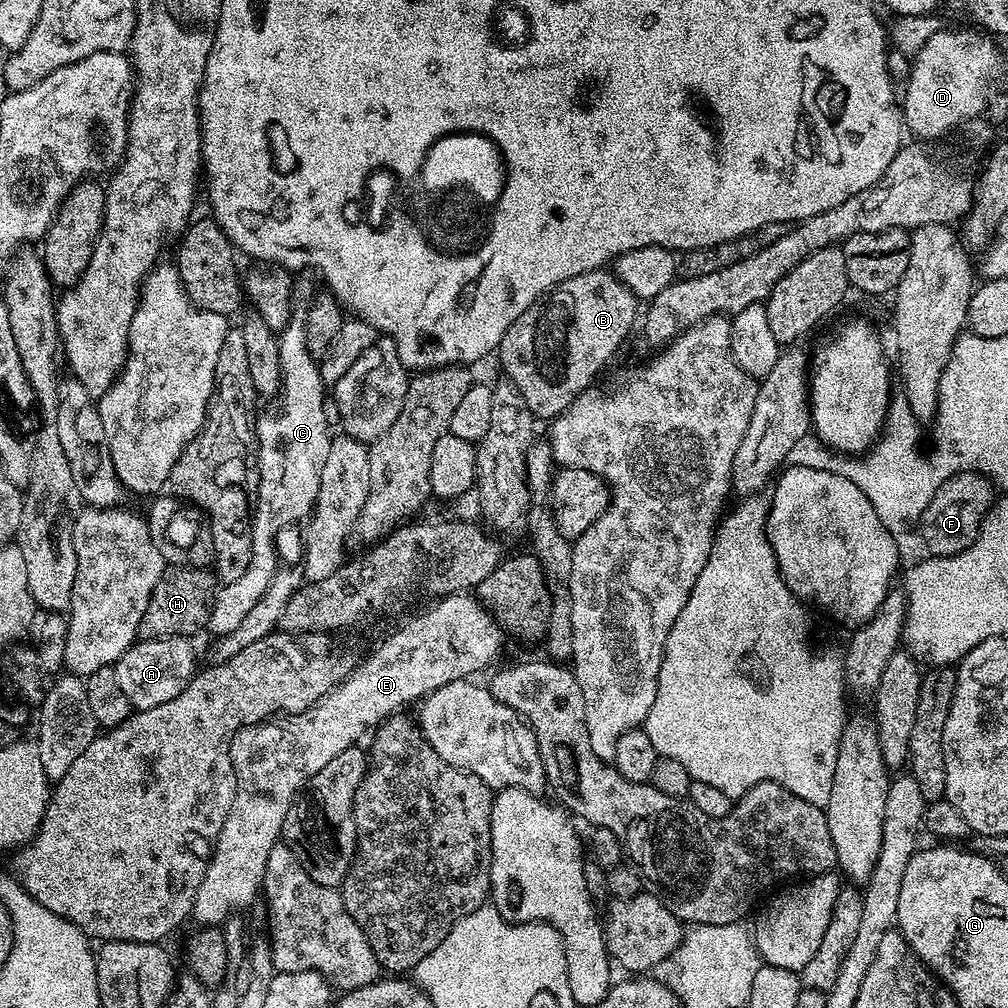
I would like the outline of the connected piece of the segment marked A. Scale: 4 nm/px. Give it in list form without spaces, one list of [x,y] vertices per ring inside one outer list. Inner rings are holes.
[[[154,636],[141,639],[128,648],[126,654],[122,654],[122,658],[114,665],[116,677],[122,694],[126,694],[133,709],[162,706],[162,702],[170,702],[170,698],[178,698],[178,694],[182,694],[184,687],[191,682],[198,671],[196,652],[192,649],[192,643],[193,641],[187,636]]]

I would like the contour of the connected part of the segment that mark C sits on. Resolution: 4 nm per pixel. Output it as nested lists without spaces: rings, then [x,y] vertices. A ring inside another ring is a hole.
[[[293,322],[287,324],[284,329],[279,333],[278,336],[280,342],[280,358],[282,360],[282,387],[278,397],[278,403],[280,403],[280,412],[272,412],[269,416],[264,416],[255,421],[256,425],[256,469],[260,475],[260,481],[256,487],[256,502],[254,505],[254,511],[252,513],[252,541],[250,542],[250,564],[246,566],[246,574],[242,574],[242,578],[238,578],[238,582],[230,582],[229,584],[220,584],[219,587],[215,589],[212,593],[212,609],[208,615],[208,626],[207,631],[209,633],[213,632],[213,637],[222,637],[224,635],[230,634],[232,630],[238,629],[241,625],[242,620],[246,616],[248,610],[253,609],[254,605],[263,594],[266,593],[267,587],[270,586],[271,578],[276,575],[278,571],[278,565],[276,565],[276,535],[283,530],[287,524],[292,524],[295,520],[303,521],[305,518],[311,516],[312,507],[316,504],[316,499],[318,498],[318,488],[322,486],[322,468],[326,466],[326,454],[330,454],[330,442],[332,441],[332,436],[330,431],[328,432],[328,416],[324,413],[324,396],[326,400],[326,385],[322,382],[320,377],[320,365],[318,363],[317,357],[311,356],[306,348],[306,330],[304,329],[303,323]]]

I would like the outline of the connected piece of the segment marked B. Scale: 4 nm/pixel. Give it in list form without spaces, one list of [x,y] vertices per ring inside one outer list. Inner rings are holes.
[[[597,270],[595,272],[587,272],[586,274],[578,274],[574,278],[570,278],[566,282],[556,285],[551,292],[540,297],[528,307],[527,310],[517,320],[512,323],[510,330],[506,330],[506,334],[502,338],[498,349],[498,357],[500,356],[500,364],[504,367],[503,375],[507,379],[511,380],[514,386],[518,386],[518,390],[522,394],[522,398],[526,398],[526,406],[530,406],[533,417],[539,418],[540,416],[545,422],[551,422],[560,416],[564,411],[571,406],[579,396],[593,385],[596,375],[603,370],[608,364],[608,359],[619,350],[624,344],[624,339],[632,332],[632,327],[637,327],[638,324],[638,312],[636,316],[636,307],[638,307],[638,301],[636,295],[627,288],[627,286],[618,279],[611,271]]]

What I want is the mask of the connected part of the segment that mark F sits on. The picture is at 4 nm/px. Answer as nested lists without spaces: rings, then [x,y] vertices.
[[[957,472],[930,498],[930,506],[924,508],[924,513],[918,521],[918,528],[928,543],[928,552],[934,556],[953,556],[966,550],[972,544],[980,524],[994,503],[994,485],[986,476],[979,472]]]

